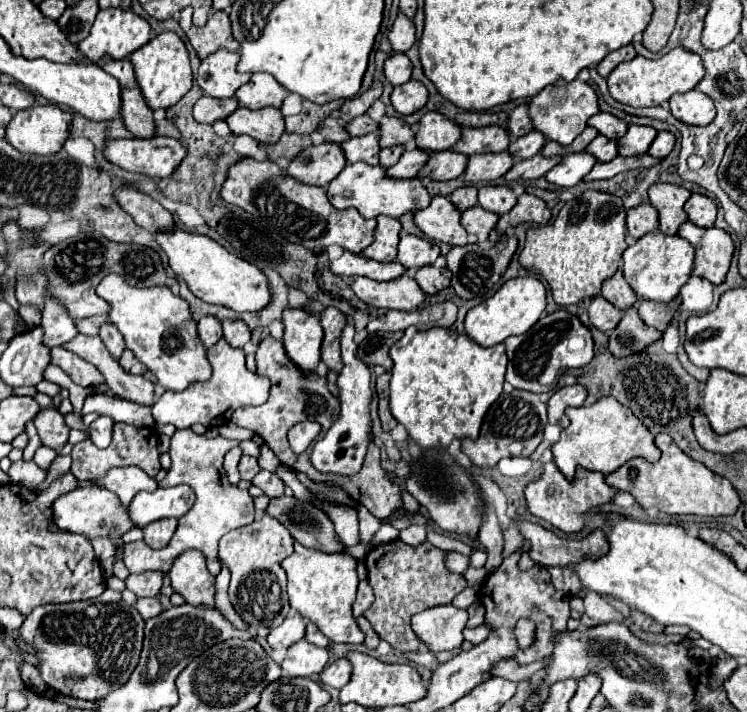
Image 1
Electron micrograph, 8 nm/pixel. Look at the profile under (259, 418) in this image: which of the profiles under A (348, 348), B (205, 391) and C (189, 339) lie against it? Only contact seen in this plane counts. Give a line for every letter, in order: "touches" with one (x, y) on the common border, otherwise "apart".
A: touches (338, 414)
B: touches (260, 404)
C: apart

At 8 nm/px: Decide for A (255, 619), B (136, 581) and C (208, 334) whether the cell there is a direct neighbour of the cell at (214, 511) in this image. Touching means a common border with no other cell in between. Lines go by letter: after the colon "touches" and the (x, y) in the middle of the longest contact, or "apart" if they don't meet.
A: touches (228, 532)
B: touches (148, 570)
C: apart

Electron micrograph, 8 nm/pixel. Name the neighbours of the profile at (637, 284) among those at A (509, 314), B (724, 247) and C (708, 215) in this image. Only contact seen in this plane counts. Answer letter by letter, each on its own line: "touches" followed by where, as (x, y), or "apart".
A: apart
B: touches (692, 249)
C: apart

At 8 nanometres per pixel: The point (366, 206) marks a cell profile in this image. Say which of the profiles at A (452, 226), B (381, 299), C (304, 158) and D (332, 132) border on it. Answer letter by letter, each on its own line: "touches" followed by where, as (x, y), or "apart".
A: touches (423, 207)
B: apart
C: touches (337, 175)
D: apart

